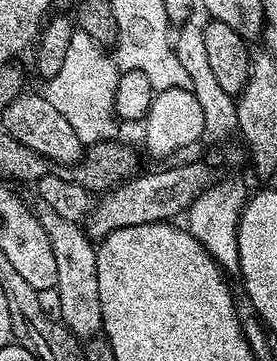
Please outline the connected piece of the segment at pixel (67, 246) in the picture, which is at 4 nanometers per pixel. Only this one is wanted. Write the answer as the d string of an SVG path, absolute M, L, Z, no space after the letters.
M45 204L36 209L39 221L46 235L50 237L50 245L57 262L58 281L55 289L61 298L62 319L65 327L71 329L82 341L95 338L102 330L101 301L98 296L98 275L96 247L87 232L77 223L60 217L56 211Z

